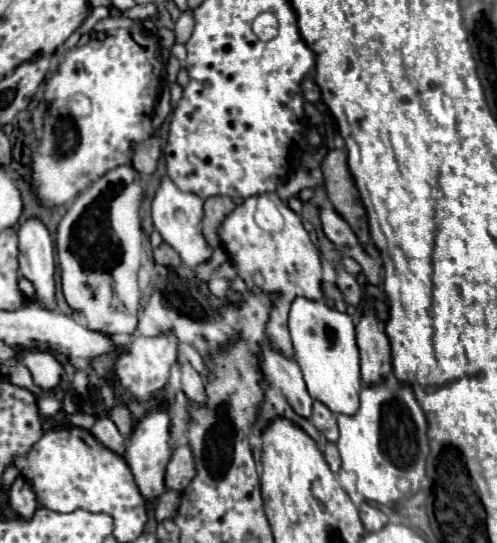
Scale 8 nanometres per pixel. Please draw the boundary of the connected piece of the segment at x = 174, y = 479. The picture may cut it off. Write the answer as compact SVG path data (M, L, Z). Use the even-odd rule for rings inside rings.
M188 445L174 449L172 459L166 467L166 489L170 487L172 491L184 491L184 487L188 487L188 483L194 479L196 471L194 471L194 461L192 461L192 451Z

